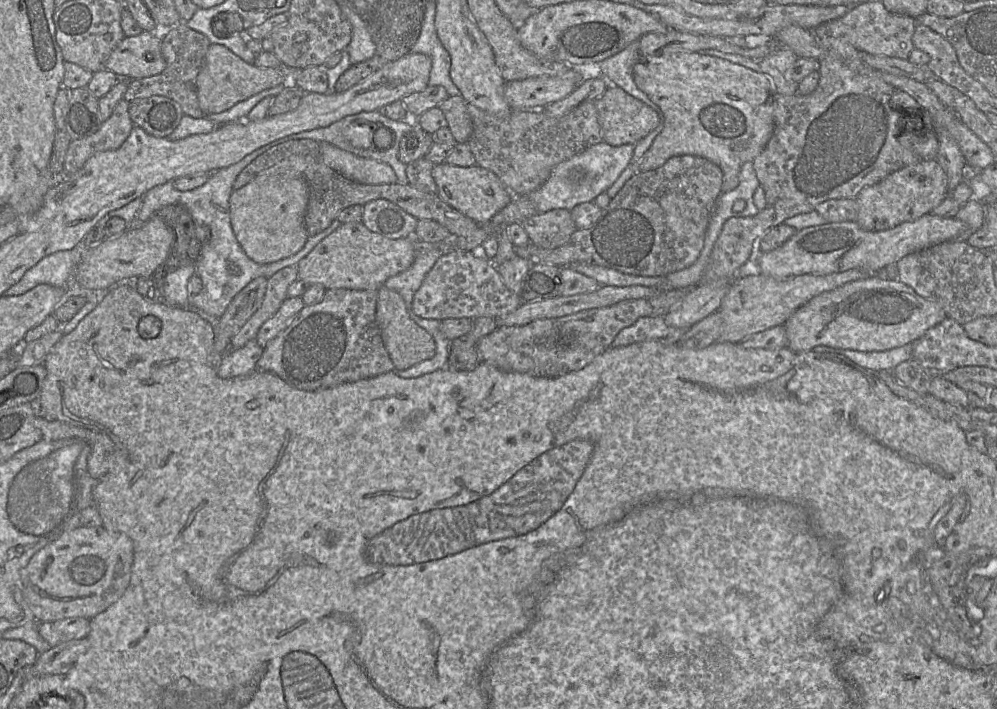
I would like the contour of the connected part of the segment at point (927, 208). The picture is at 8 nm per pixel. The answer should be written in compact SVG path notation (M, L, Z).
M937 159L923 160L901 168L857 196L856 222L867 231L882 231L931 213L948 195L948 179Z

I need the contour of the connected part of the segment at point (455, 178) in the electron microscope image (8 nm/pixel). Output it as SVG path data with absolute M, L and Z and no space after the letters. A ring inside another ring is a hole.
M446 162L436 164L432 169L432 176L437 185L438 196L480 226L488 224L514 197L495 173L477 164L470 167L454 166Z

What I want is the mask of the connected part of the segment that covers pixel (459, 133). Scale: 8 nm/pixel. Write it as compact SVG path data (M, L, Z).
M449 96L438 108L443 112L447 128L456 143L467 143L472 135L473 124L467 111L467 102L460 96Z

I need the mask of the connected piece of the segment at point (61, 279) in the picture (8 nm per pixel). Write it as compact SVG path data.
M80 245L42 258L16 284L7 289L3 296L19 296L41 284L65 288L82 258L82 249L86 248Z

